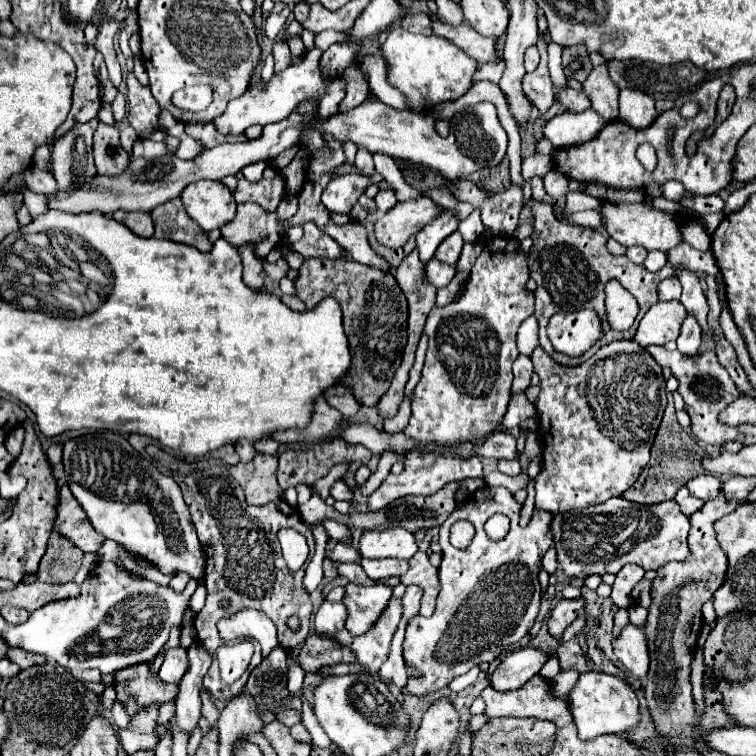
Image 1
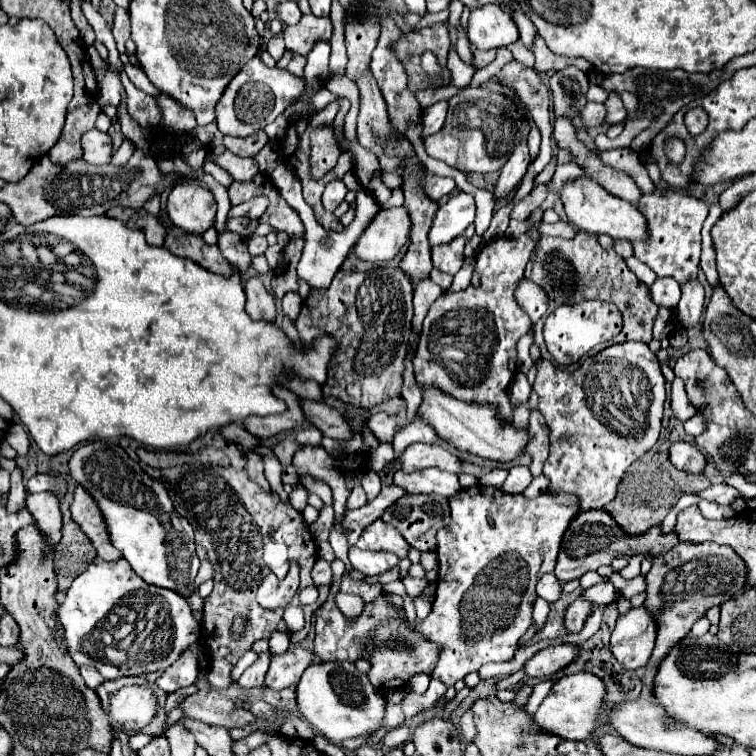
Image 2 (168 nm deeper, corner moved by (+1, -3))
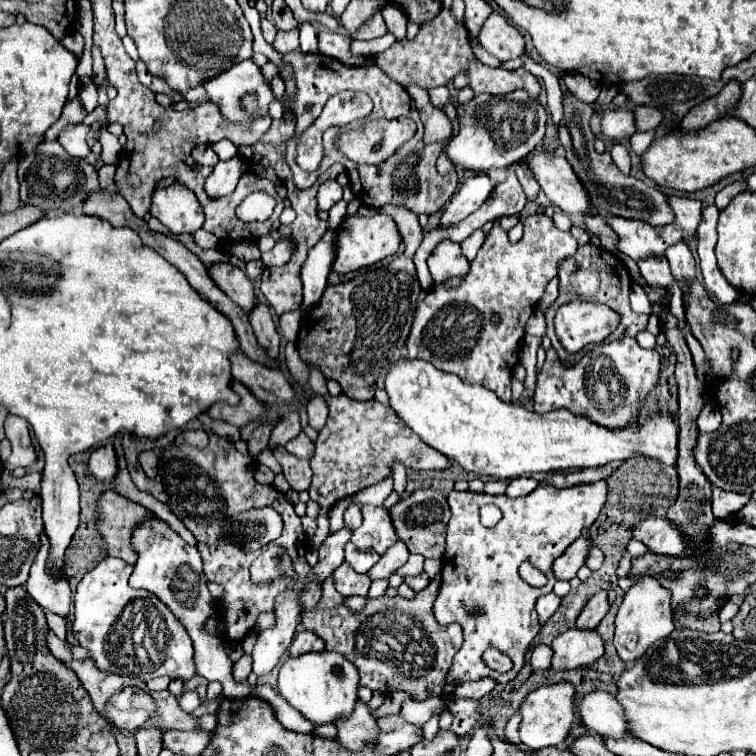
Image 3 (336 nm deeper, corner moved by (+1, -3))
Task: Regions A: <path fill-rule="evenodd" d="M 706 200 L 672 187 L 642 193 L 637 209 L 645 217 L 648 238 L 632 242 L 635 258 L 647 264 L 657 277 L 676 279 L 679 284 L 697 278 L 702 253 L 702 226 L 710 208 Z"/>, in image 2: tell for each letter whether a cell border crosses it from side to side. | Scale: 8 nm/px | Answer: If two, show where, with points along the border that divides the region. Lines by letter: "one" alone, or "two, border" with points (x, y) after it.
A: one

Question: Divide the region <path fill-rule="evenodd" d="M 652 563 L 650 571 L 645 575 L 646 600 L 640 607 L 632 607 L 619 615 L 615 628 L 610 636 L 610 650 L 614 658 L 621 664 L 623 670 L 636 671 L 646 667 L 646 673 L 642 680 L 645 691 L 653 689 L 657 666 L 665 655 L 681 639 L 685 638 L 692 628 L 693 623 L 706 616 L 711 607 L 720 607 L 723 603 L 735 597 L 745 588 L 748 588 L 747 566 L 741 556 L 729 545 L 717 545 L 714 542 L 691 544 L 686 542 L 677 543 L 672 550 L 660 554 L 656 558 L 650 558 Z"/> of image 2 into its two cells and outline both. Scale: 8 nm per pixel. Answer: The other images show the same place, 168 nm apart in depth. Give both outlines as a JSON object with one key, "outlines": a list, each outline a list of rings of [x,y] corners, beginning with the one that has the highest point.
{"outlines":[[[[680,542],[672,550],[650,558],[650,561],[651,569],[644,576],[647,595],[644,604],[657,620],[658,631],[652,655],[647,662],[647,672],[642,680],[645,691],[653,689],[657,666],[668,655],[669,650],[689,634],[693,623],[706,616],[711,607],[720,607],[748,588],[747,566],[729,545]]],[[[647,606],[632,607],[619,615],[610,636],[610,650],[623,670],[646,667],[657,637],[658,625]]]]}

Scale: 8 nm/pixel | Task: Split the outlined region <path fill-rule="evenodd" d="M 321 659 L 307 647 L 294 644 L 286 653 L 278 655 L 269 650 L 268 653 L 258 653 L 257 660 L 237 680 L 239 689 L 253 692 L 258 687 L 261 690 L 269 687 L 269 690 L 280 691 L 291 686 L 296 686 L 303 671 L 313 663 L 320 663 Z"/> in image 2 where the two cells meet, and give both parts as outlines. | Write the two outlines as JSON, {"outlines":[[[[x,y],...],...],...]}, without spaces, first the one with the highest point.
{"outlines":[[[[301,644],[290,646],[290,649],[281,655],[272,653],[264,687],[280,691],[280,689],[296,686],[306,667],[320,662],[321,659],[311,649]]],[[[272,650],[268,653],[258,653],[257,660],[250,664],[250,667],[237,680],[236,683],[242,692],[251,693],[255,687],[258,687],[257,690],[264,688],[266,671],[269,669],[272,653]]]]}

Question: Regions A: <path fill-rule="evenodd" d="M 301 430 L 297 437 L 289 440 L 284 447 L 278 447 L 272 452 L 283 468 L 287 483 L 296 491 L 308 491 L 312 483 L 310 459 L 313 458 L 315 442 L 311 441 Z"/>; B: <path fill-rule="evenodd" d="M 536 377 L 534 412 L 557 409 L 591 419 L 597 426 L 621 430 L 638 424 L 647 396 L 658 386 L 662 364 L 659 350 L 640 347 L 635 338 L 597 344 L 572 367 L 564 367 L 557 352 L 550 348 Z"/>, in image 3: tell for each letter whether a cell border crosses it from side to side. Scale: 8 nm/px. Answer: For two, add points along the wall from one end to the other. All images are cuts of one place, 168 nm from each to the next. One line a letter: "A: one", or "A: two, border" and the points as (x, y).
A: two, border (283, 448), (287, 448), (296, 456), (309, 460)
B: one

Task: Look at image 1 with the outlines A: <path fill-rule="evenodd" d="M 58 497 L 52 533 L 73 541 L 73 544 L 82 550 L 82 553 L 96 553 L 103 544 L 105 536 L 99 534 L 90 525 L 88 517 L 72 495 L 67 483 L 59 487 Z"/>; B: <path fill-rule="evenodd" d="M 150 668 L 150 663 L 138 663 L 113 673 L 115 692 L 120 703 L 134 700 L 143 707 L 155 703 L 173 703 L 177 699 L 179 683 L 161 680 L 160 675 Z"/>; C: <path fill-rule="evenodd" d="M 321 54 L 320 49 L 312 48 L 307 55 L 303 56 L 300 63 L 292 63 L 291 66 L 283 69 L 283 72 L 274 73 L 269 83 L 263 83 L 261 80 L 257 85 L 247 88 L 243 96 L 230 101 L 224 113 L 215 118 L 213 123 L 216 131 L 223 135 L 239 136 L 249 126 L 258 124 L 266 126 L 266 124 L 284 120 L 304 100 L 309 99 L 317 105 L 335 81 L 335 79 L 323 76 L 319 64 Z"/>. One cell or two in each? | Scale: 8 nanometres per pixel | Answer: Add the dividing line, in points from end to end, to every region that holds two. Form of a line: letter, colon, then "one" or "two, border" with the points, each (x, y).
A: one
B: one
C: one

